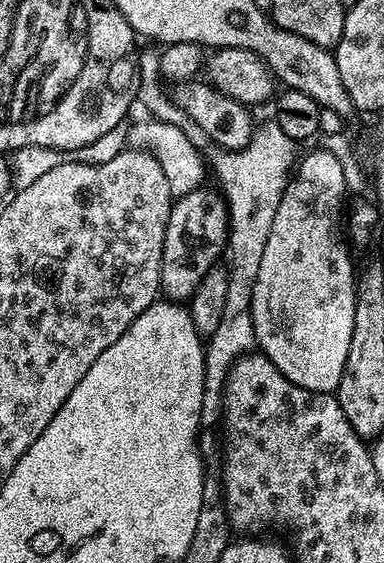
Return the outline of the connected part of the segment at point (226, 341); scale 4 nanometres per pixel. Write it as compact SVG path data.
M277 119L260 123L253 129L252 136L240 150L229 150L219 144L210 142L203 147L205 161L210 165L220 180L228 202L228 246L230 264L228 263L228 291L220 323L208 338L205 358L204 402L201 406L201 425L214 425L221 419L222 400L226 388L227 374L239 357L247 355L257 343L251 314L251 297L253 284L260 268L260 260L268 242L283 192L289 184L292 167L298 158L294 141L282 131Z

